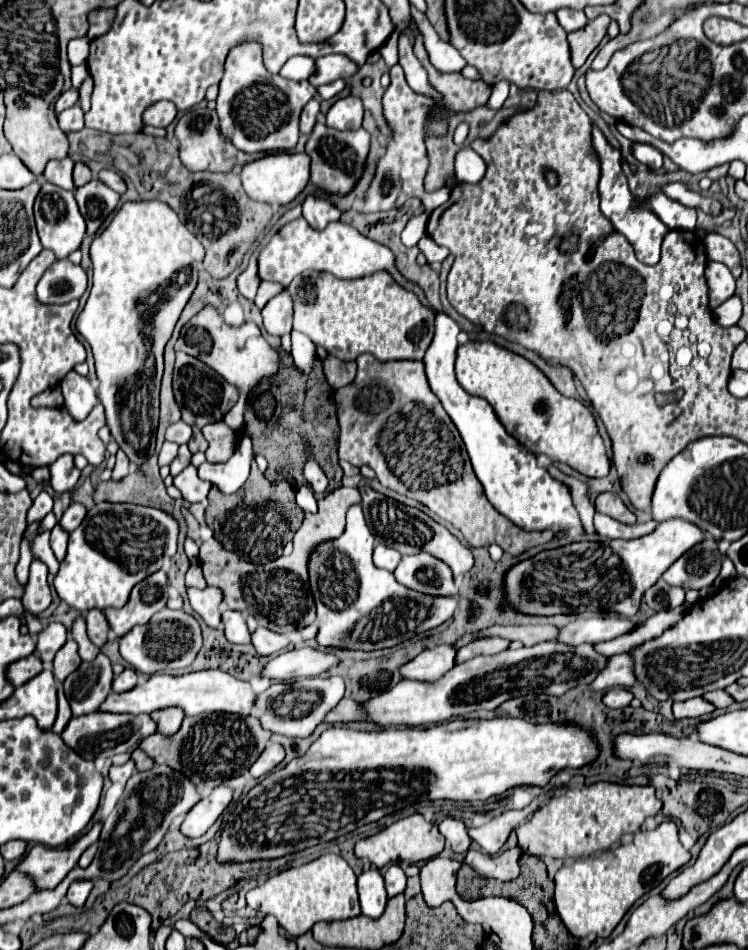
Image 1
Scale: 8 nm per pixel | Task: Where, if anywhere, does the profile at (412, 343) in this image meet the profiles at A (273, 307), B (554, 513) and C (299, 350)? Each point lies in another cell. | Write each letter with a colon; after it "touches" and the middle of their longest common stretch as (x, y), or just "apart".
A: touches (292, 305)
B: touches (432, 336)
C: touches (305, 334)

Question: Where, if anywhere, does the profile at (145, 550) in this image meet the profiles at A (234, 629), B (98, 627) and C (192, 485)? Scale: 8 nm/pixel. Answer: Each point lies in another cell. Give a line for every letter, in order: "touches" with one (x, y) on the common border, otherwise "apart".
A: apart
B: touches (93, 608)
C: apart

